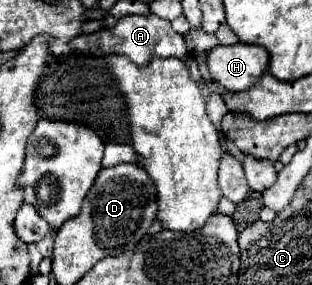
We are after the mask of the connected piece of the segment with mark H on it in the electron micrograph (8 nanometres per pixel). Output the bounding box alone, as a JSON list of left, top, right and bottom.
[208,44,268,92]

